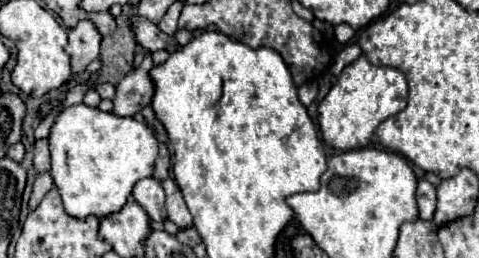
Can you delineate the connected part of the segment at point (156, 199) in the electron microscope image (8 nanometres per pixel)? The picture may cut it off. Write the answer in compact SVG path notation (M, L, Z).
M145 178L139 180L133 188L133 200L143 206L143 210L149 214L151 220L155 222L165 222L167 214L165 214L165 192L161 182L153 180L153 178Z

